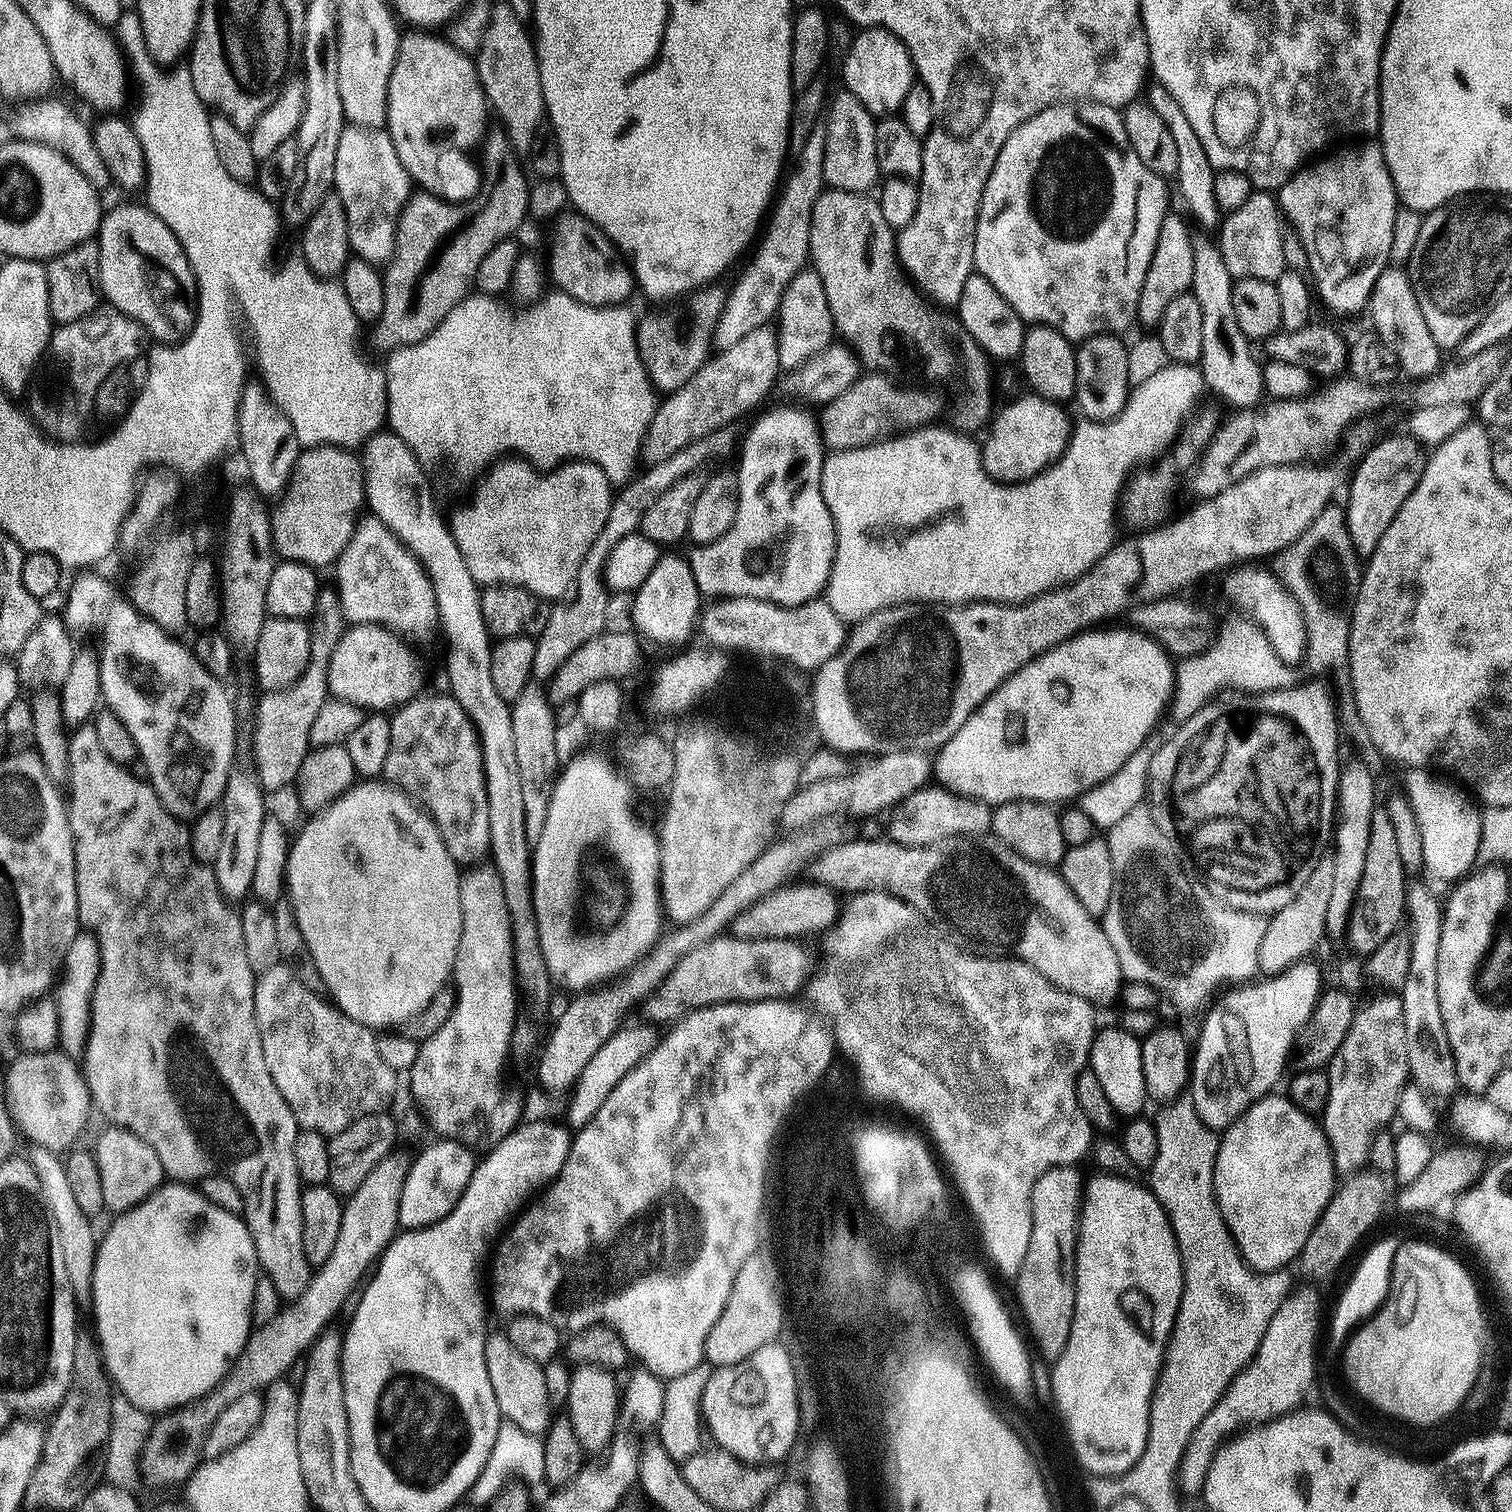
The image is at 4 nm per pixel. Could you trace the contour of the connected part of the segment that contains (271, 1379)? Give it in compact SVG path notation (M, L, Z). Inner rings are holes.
M394 1150L386 1158L382 1158L382 1162L378 1162L378 1166L374 1166L374 1170L370 1170L366 1182L362 1182L362 1186L358 1186L358 1190L354 1190L343 1201L342 1227L338 1229L338 1238L334 1251L330 1253L330 1258L326 1258L326 1262L313 1271L306 1290L302 1290L298 1299L285 1303L266 1325L253 1327L248 1334L246 1346L240 1351L238 1358L232 1361L232 1369L224 1375L223 1380L218 1382L218 1386L211 1388L202 1398L184 1404L180 1408L172 1408L166 1413L157 1415L151 1421L151 1428L139 1460L139 1473L145 1485L153 1484L156 1488L172 1488L175 1484L184 1486L202 1463L204 1443L214 1422L218 1422L218 1414L222 1414L222 1410L226 1410L226 1406L230 1406L230 1402L242 1398L245 1394L263 1393L276 1381L283 1381L288 1376L287 1372L295 1364L297 1367L298 1361L307 1353L308 1347L320 1337L325 1328L333 1323L332 1318L339 1312L340 1307L348 1299L350 1299L349 1301L353 1299L354 1293L361 1287L362 1281L373 1271L380 1255L388 1248L391 1240L396 1239L398 1235L400 1228L398 1202L402 1198L402 1186L406 1182L406 1174L413 1162L411 1155L407 1156L406 1153L400 1151Z

